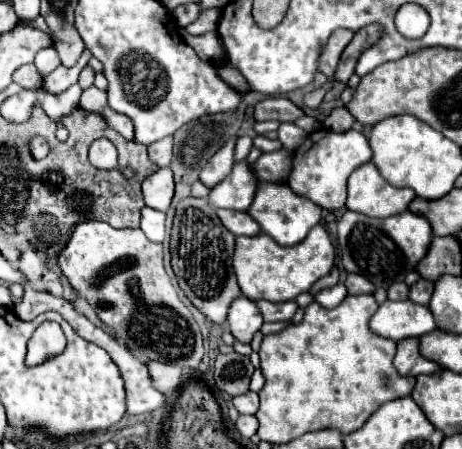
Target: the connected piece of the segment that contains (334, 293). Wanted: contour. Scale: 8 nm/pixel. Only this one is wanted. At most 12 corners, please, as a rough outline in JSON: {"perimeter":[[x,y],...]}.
{"perimeter":[[342,283],[314,295],[326,309],[338,307],[348,295]]}

